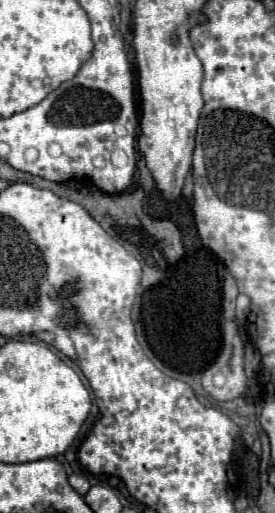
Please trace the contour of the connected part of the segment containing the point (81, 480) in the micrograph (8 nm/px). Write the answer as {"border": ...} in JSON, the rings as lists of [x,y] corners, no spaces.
{"border":[[[69,475],[69,483],[71,483],[71,487],[73,487],[81,497],[91,489],[89,481],[87,481],[83,475]]]}

